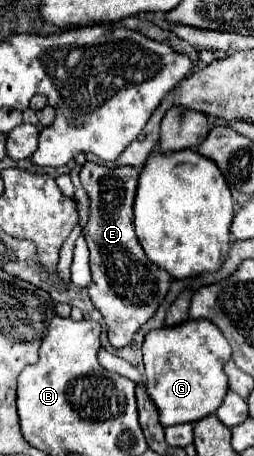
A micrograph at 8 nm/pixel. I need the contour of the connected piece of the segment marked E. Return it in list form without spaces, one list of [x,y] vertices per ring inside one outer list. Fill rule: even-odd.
[[[87,161],[81,167],[81,181],[91,197],[91,217],[83,233],[91,251],[93,277],[87,291],[105,319],[109,343],[113,347],[125,347],[131,343],[133,335],[157,313],[171,285],[171,275],[147,259],[133,229],[137,179],[139,173],[135,167],[109,169],[95,165],[93,161]]]

